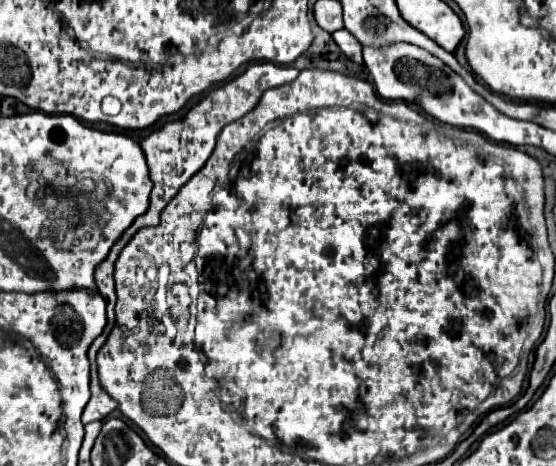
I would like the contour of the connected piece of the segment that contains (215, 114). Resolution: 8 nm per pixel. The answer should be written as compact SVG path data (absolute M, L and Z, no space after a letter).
M255 62L255 64L249 64L247 70L239 76L235 76L233 80L229 82L223 82L219 86L213 86L195 106L191 106L187 110L187 114L179 120L169 120L165 122L163 126L159 126L157 130L153 130L149 136L141 138L139 144L143 148L143 154L147 158L147 166L149 166L149 174L151 174L151 180L153 180L153 190L151 190L151 196L149 196L149 210L137 218L137 222L133 222L133 226L129 226L129 230L125 230L125 234L121 234L121 238L113 244L113 250L109 250L105 262L101 262L101 266L97 266L95 270L95 282L97 282L97 290L99 294L107 300L107 312L109 312L109 320L107 320L107 326L105 330L101 332L101 336L97 336L93 340L93 346L89 346L87 350L87 358L91 362L91 398L83 410L83 418L81 422L83 424L89 424L89 422L95 422L95 420L105 420L115 408L117 408L117 402L105 394L99 386L99 378L97 378L97 364L95 364L95 354L97 350L105 344L105 338L107 334L111 332L111 326L115 322L115 312L113 312L113 306L115 306L115 282L113 282L113 266L115 266L115 260L119 256L119 252L125 248L125 244L129 242L129 238L143 226L153 226L153 224L159 224L159 214L161 210L169 204L169 200L179 192L179 188L195 174L201 170L201 166L207 162L207 158L211 156L213 148L215 148L215 138L217 134L221 132L221 128L237 118L241 118L243 114L247 114L255 104L257 100L261 98L261 94L269 88L275 88L275 86L285 86L285 84L291 84L295 78L299 76L299 70L293 68L293 66L281 66L281 64L271 64L271 62Z

